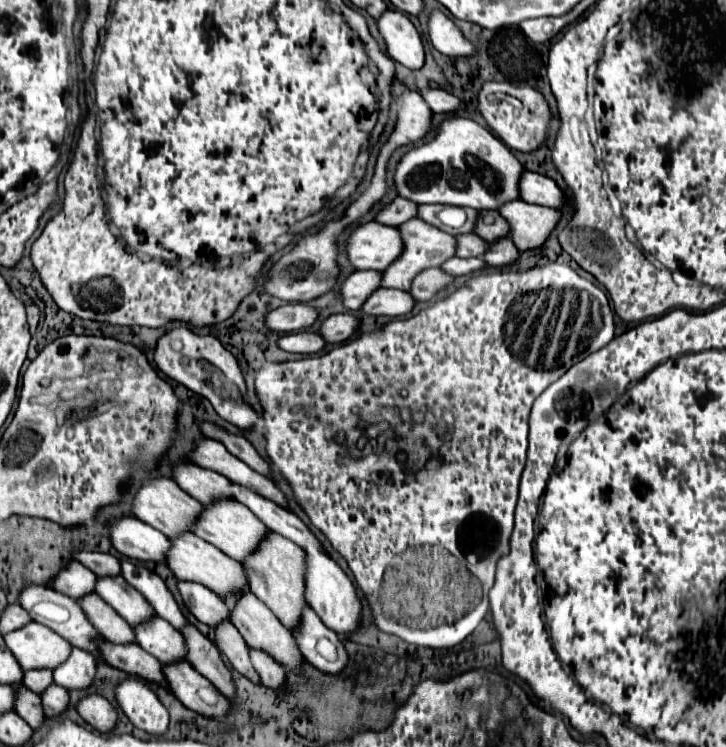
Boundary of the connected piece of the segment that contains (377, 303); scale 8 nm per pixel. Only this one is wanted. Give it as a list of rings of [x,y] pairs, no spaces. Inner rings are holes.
[[[377,288],[361,306],[363,314],[371,316],[405,316],[411,312],[415,300],[407,296],[405,290],[389,290],[389,288]]]

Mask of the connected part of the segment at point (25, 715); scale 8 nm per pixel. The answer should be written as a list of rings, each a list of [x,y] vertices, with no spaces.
[[[21,682],[11,684],[11,688],[13,688],[13,710],[15,710],[31,728],[37,728],[37,726],[45,720],[39,694],[31,692],[31,690],[29,690],[25,684],[21,684]]]

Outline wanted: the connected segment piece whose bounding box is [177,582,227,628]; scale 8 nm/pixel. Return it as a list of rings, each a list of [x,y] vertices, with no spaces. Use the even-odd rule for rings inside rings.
[[[177,582],[179,594],[187,610],[207,626],[215,626],[219,620],[227,618],[227,608],[223,608],[223,600],[203,584],[197,582]]]

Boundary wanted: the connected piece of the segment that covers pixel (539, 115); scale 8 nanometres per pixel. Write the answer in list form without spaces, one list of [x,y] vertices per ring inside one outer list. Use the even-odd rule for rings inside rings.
[[[483,82],[477,94],[477,110],[485,118],[487,126],[509,146],[519,152],[531,152],[545,140],[545,128],[549,122],[549,106],[545,98],[529,86],[513,86],[509,82]]]

